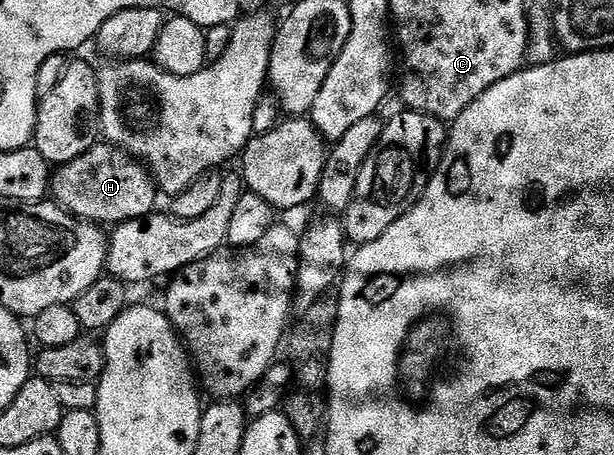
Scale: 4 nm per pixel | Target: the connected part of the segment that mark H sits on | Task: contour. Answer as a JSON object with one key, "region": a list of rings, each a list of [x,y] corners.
{"region":[[[97,142],[74,162],[61,164],[52,177],[50,196],[71,216],[97,226],[115,226],[153,215],[156,181],[139,160],[107,142]]]}

